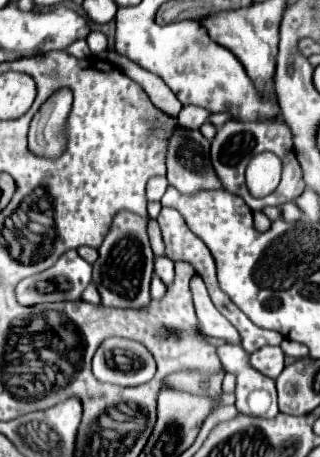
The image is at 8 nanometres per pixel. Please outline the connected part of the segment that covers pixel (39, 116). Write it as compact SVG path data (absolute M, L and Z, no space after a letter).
M67 88L55 92L35 114L28 133L29 150L37 156L59 158L67 148L67 118L73 96Z

